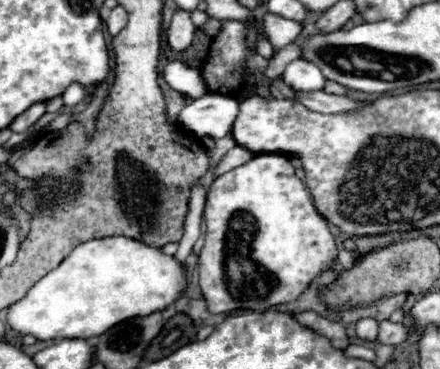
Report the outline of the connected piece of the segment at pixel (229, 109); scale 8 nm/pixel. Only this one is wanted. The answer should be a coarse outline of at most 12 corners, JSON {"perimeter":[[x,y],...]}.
{"perimeter":[[206,93],[192,99],[176,125],[196,137],[232,131],[238,101]]}

